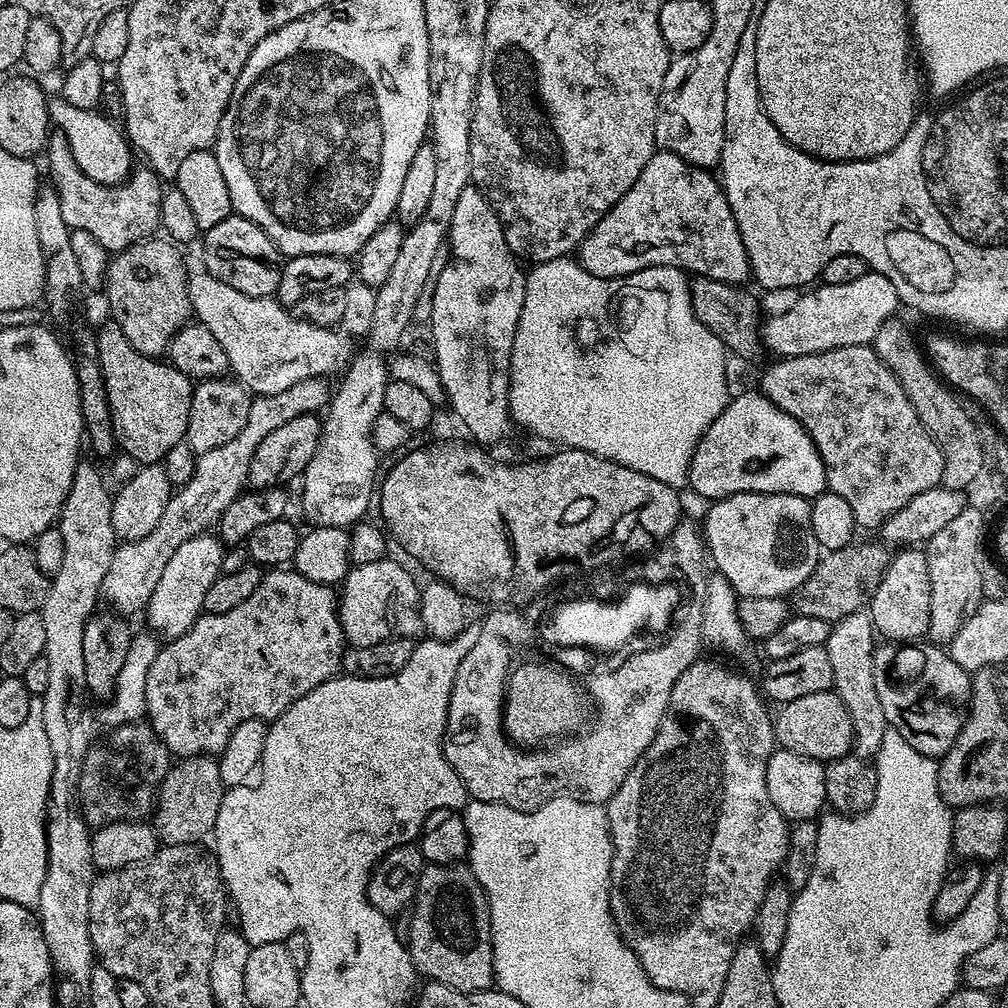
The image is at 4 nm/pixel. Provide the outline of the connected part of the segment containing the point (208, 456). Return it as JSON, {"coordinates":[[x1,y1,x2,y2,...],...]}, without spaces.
{"coordinates":[[317,378,298,382,288,390,283,390,282,393,269,396,257,395,250,406,246,426,242,426,242,430,238,430,237,436,230,438,230,442,224,443,223,446,217,446,214,450,206,450,195,457,195,468,191,478,173,491,158,526,154,526,154,530,150,530,150,534,146,534,146,538,130,540,117,547,114,558,110,561,110,570,106,570,106,578,100,587,103,599,109,600,113,604,109,605,117,613,129,614,128,612,136,612,139,608,140,611,147,609,150,598,154,594,154,586,158,586,158,578,162,578,162,570,166,570,166,562,170,562,174,550,178,550,178,546,182,546,182,542,207,533,211,529,208,527,211,524,213,527,219,521,222,510,226,510,226,506,230,506,230,502,234,502,234,498,245,491,251,459,254,458,254,452,266,434,273,433,278,426,285,425,286,422,292,418,298,418,299,415,319,413,327,405,330,399,330,388,324,384,327,383,323,379]]}

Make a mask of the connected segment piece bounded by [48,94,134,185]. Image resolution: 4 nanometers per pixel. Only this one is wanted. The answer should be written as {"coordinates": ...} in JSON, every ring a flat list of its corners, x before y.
{"coordinates":[[53,95,48,101,49,123,53,126,61,126,61,135,67,138,71,154,78,164,78,168,91,181,100,185,116,185,124,183,134,168,132,156,134,152,127,140,123,129,105,113,97,109,74,106,66,102,63,95]]}

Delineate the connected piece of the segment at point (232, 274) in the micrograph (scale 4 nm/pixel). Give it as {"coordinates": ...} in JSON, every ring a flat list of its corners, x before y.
{"coordinates":[[235,214,227,216,218,226,203,233,203,271,227,286,250,296,271,297,278,286,282,267,282,254,263,230,254,222]]}

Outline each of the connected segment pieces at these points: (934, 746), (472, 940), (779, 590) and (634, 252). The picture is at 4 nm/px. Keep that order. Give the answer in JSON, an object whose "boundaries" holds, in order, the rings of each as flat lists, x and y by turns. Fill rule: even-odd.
{"boundaries":[[[884,642,877,647,874,654,874,687,878,690,888,727,902,734,902,738,906,738,906,742,910,742,910,746,914,746,918,754,933,758,945,756,954,746,968,716,967,707,972,698,971,675,962,670,958,662,954,662,951,654,940,648,943,647,932,642,908,642,900,647,892,642]],[[428,864,422,870,416,899,410,908,410,934,406,941,412,964,421,977,459,992,487,992,493,987,492,927,488,899,471,868,459,864]],[[743,492,742,494,734,494,727,496,721,500,711,501,707,505,708,513,704,516,704,524,702,520,702,539,706,545,707,555,712,555,712,560,716,563,715,571,719,575,724,576,730,582,730,586,736,591,737,597,740,598,774,598,782,596,791,597,792,594,802,586,810,574,813,574,814,568,821,560,822,549,818,538,814,538,814,526,810,526,810,510,811,503,803,496,795,496,794,494,770,494,769,492]],[[663,150,653,152,650,162,646,162,642,174,638,174,638,182,634,182,634,186,630,186,630,190,626,190,626,194,622,194,622,198,596,223,594,230,590,230,590,234,580,244,578,263,590,274,594,274,598,278,606,278,607,280,613,280,616,276,629,276,638,270,646,270,647,268,678,268,688,274,705,276,711,280,721,280,727,284,737,286,743,285,745,283,744,279,749,279,750,276,746,246,742,242,742,234,738,230,738,222,734,218,732,207,726,198,721,181,717,177,715,180,712,175,713,173,707,168,696,168,692,164,687,164,685,160,678,158,678,154,670,154]]]}

